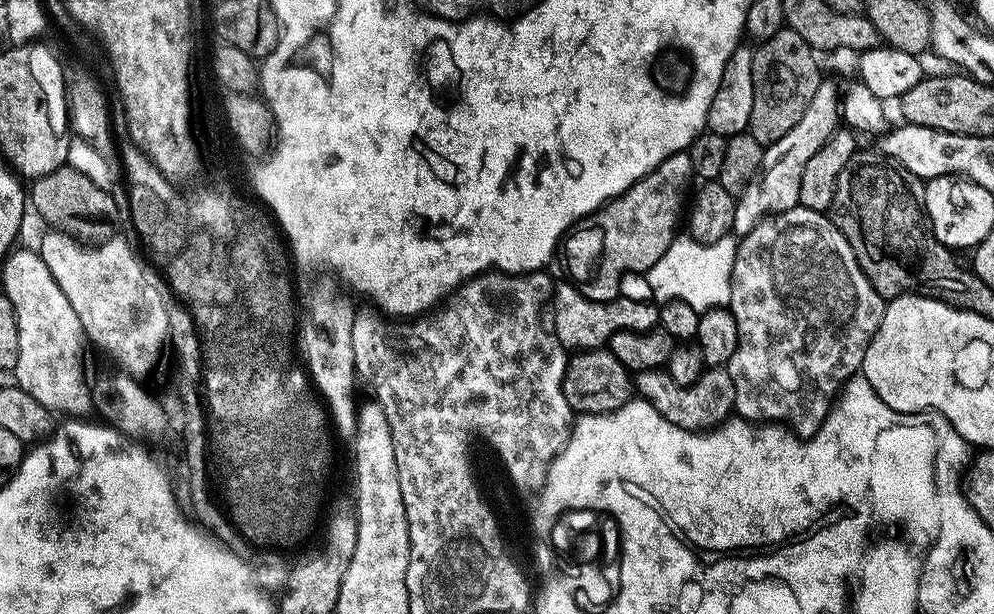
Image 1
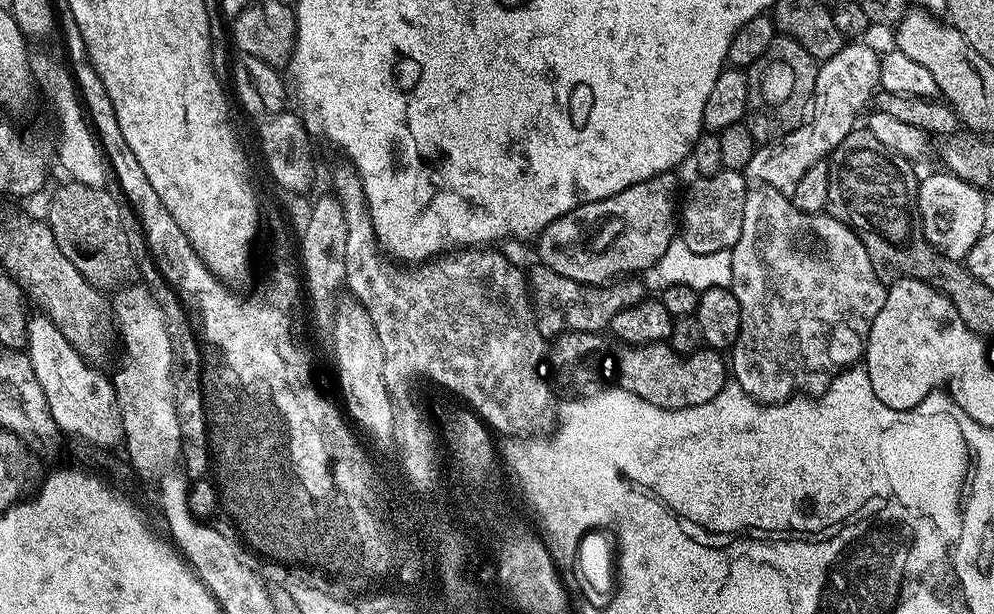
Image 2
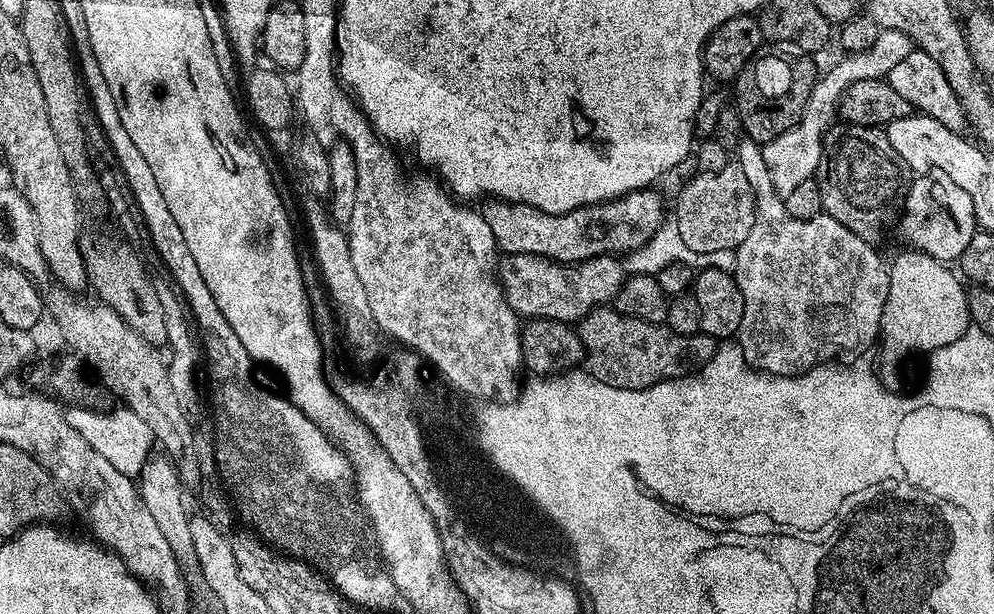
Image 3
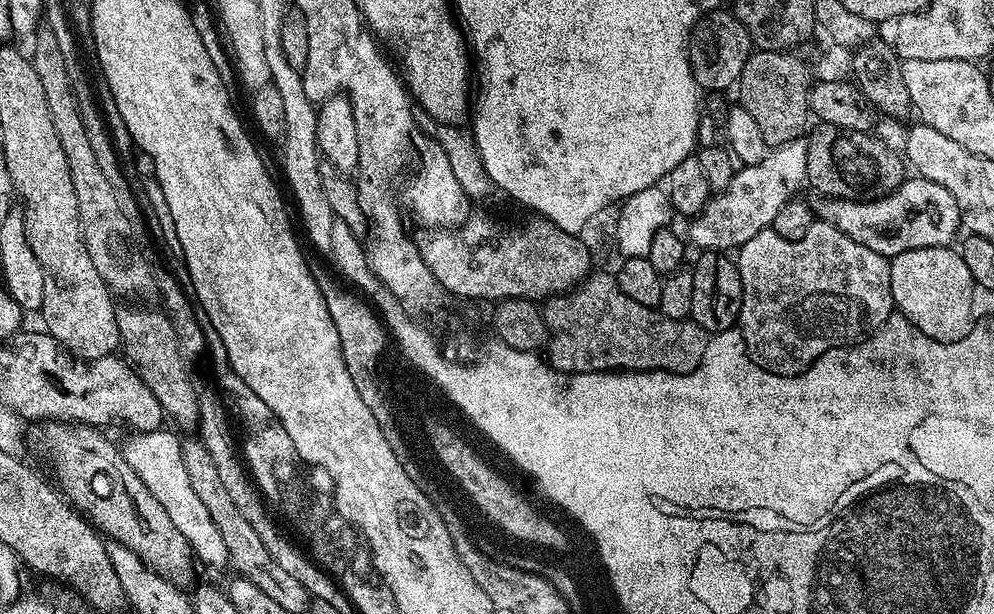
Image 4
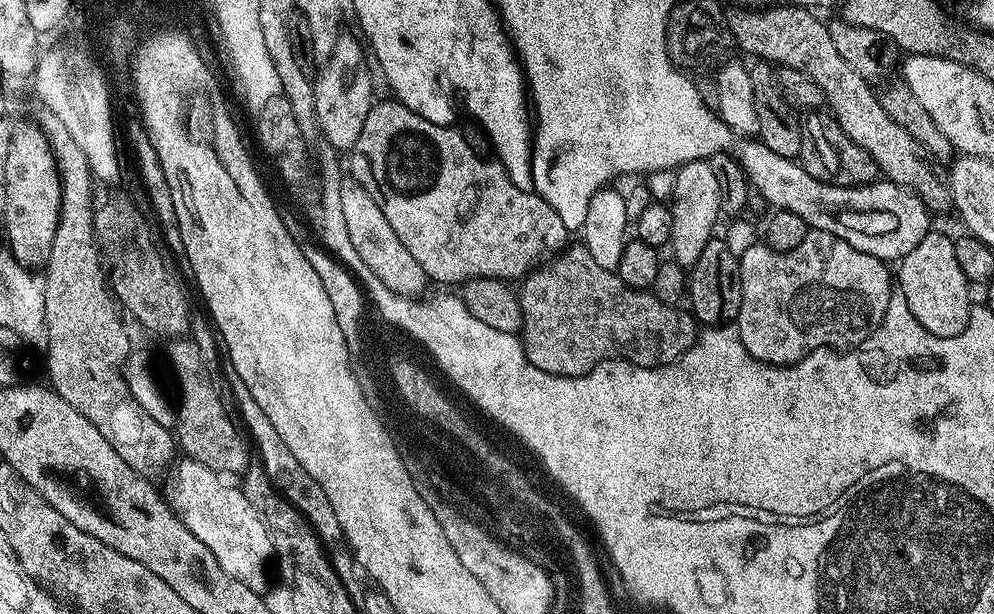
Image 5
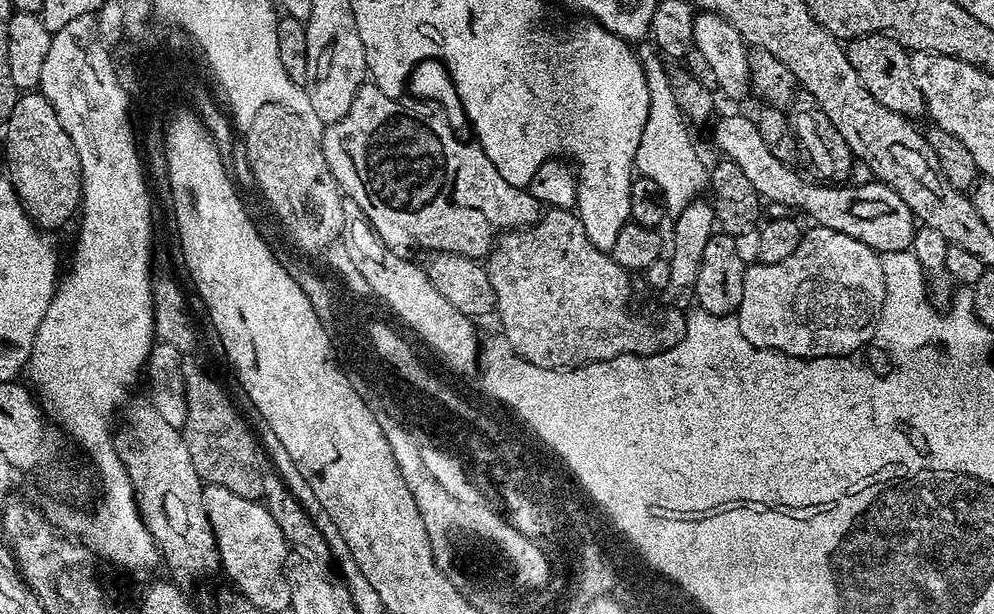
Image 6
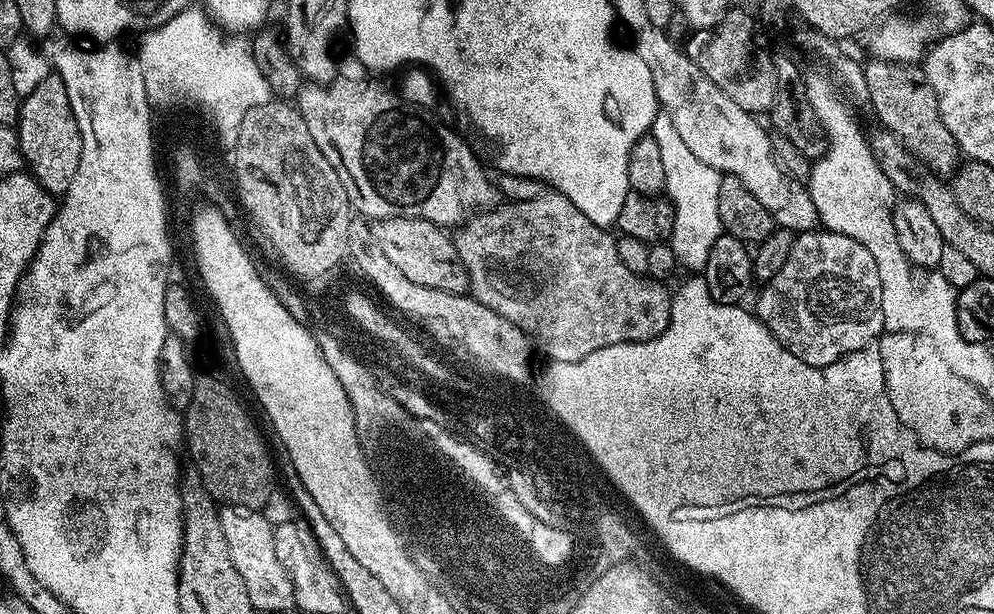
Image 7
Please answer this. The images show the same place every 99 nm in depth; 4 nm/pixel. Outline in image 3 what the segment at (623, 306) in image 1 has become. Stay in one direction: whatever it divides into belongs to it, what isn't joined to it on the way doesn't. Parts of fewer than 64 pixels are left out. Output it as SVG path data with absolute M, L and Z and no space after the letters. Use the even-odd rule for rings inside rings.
M514 254L513 256L505 255L499 261L498 279L506 302L510 302L517 316L528 320L579 322L596 308L611 305L615 301L618 290L626 279L626 273L623 263L612 254L595 256L589 260L583 260L580 264L558 264L555 260L547 260L534 254Z

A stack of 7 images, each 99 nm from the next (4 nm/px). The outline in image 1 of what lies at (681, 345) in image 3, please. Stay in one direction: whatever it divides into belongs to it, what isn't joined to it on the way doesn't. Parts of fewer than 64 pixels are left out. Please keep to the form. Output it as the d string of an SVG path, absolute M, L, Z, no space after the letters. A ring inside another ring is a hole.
M712 366L703 372L690 386L678 386L674 378L664 368L651 368L637 372L634 376L634 388L639 399L650 402L674 426L693 430L710 430L724 423L733 415L736 407L736 391L727 367Z

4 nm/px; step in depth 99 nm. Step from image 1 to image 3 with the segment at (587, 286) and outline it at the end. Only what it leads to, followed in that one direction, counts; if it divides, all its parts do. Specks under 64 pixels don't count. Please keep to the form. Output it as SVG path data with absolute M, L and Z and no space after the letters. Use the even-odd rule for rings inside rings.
M651 187L640 188L636 192L628 192L617 196L615 200L605 200L602 204L587 204L569 212L543 212L534 206L526 206L509 200L489 199L482 211L486 218L486 226L490 226L490 234L494 234L496 247L501 253L534 254L547 260L555 260L558 264L580 264L595 256L609 254L631 254L640 245L645 244L658 230L658 226L666 219L664 200Z

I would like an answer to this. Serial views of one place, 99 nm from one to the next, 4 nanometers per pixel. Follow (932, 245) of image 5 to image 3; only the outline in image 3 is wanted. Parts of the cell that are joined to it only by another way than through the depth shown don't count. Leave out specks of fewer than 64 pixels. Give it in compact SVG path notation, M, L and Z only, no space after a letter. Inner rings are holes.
M915 250L904 251L908 252L898 253L888 264L886 306L882 310L880 322L878 372L883 383L888 386L895 382L900 363L911 352L927 354L946 346L970 326L968 295L961 277L955 271L952 273L945 261L930 254Z

